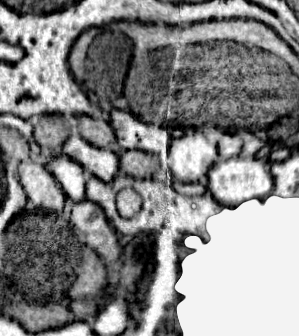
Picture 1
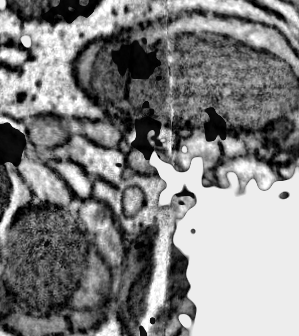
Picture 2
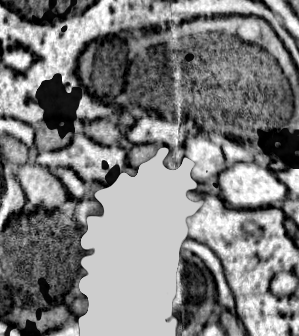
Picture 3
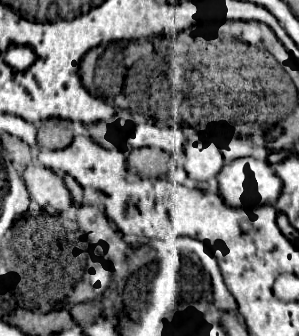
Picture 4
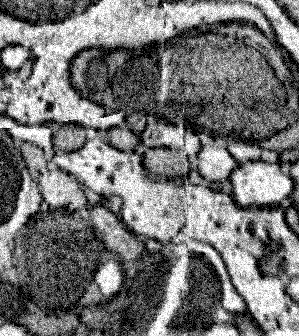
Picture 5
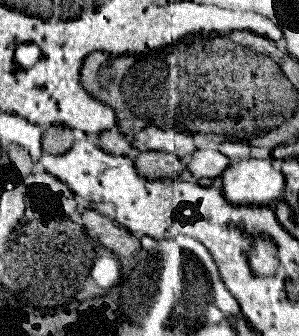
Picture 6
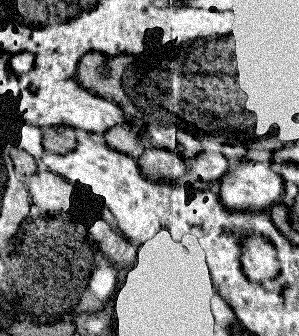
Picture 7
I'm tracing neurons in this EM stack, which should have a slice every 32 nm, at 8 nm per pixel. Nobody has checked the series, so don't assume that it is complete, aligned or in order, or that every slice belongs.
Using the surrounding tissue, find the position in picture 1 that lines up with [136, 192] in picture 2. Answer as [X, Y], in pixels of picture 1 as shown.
[131, 196]

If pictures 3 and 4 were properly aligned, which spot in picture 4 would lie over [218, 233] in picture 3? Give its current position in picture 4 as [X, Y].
[217, 230]

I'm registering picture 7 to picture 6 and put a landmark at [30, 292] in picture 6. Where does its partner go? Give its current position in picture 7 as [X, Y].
[27, 298]

